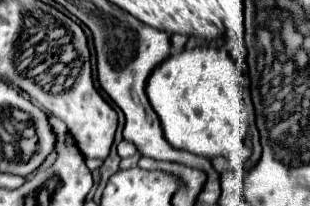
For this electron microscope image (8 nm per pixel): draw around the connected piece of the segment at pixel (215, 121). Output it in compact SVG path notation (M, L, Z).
M196 47L168 57L150 75L146 93L162 121L164 137L176 149L214 159L244 147L246 103L240 91L240 73L228 53Z

